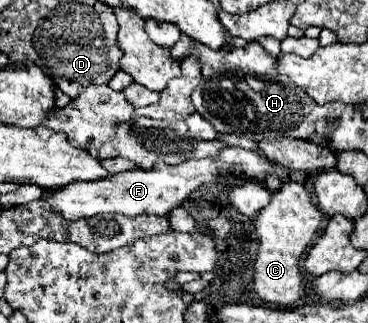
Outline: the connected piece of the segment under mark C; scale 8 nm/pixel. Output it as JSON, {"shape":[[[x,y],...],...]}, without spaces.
{"shape":[[[287,181],[281,185],[279,191],[271,195],[271,201],[267,207],[259,209],[253,217],[253,227],[257,235],[257,259],[255,259],[255,291],[257,295],[271,307],[291,307],[295,305],[303,295],[307,277],[303,277],[299,261],[305,249],[315,241],[317,231],[321,229],[323,213],[315,203],[311,201],[307,189],[299,183]]]}

